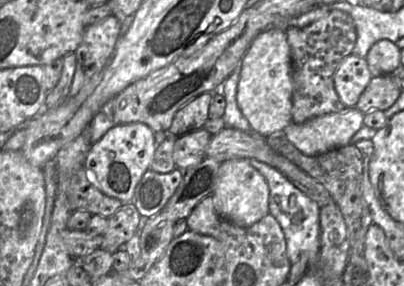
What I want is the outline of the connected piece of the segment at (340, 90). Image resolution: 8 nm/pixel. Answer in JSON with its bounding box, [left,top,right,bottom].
[334,54,372,108]

